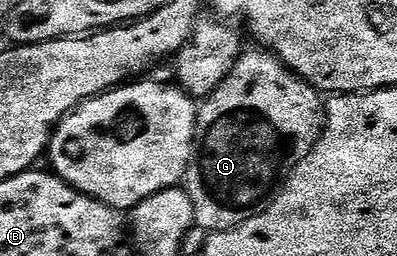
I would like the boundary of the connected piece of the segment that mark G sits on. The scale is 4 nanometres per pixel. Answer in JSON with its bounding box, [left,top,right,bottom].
[185,47,327,234]

